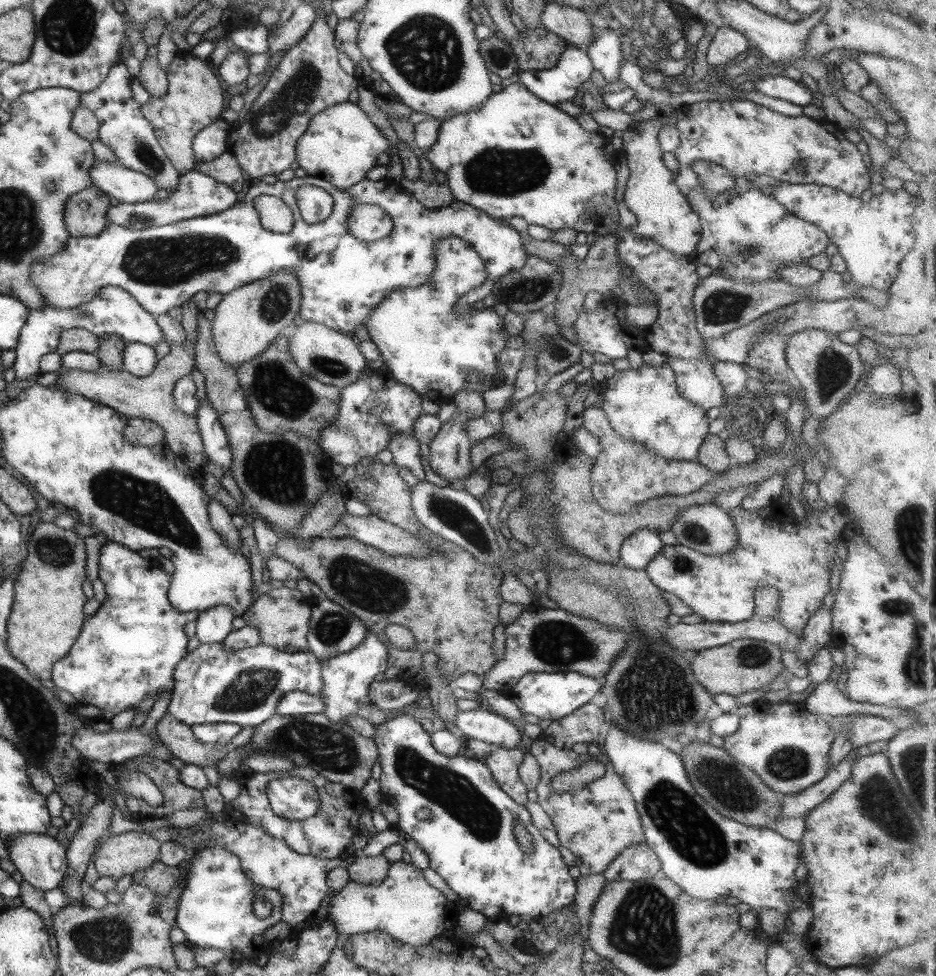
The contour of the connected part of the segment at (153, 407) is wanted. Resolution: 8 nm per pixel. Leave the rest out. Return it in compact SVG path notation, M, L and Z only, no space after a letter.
M190 301L181 306L182 318L179 320L184 332L184 343L179 346L171 345L167 356L156 362L153 372L149 376L137 377L123 370L109 370L103 365L95 371L67 370L62 366L55 385L69 394L80 394L93 402L108 406L129 418L146 418L160 426L163 431L164 443L167 448L178 454L191 470L202 471L208 467L208 458L202 447L202 440L195 414L185 414L174 403L172 390L175 381L193 370L194 350L192 344L197 336L196 312L199 306Z

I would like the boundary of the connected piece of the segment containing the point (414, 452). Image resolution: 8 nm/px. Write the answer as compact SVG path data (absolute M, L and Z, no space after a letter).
M395 435L386 446L386 449L391 452L393 464L398 467L405 467L411 474L415 475L417 480L430 478L430 475L422 465L421 456L419 453L419 444L415 439L409 436Z

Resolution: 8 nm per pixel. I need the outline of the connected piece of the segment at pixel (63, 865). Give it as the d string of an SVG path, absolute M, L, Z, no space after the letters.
M19 834L13 835L6 844L8 860L16 868L16 877L39 890L57 887L59 880L66 876L68 867L66 849L59 845L55 838L48 835Z

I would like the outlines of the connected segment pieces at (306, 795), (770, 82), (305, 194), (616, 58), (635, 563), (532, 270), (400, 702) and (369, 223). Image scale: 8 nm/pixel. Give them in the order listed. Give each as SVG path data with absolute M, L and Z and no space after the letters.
M298 776L270 780L266 784L266 798L277 817L289 820L313 817L320 803L315 785Z
M784 75L756 78L755 81L755 90L767 97L784 100L801 107L811 102L810 90Z
M315 186L301 190L298 195L299 209L303 222L314 225L316 222L323 222L332 211L331 196L321 188Z
M599 25L596 26L594 39L589 43L589 47L584 49L592 68L603 76L608 85L618 80L619 67L624 62L619 47L619 39L613 31Z
M639 528L621 544L619 559L631 570L644 570L663 546L659 533Z
M527 254L526 261L516 271L508 272L495 280L489 296L494 303L505 304L509 311L523 315L533 311L539 311L547 304L552 304L557 298L562 287L561 269L538 256Z
M394 679L371 682L368 686L368 699L381 710L401 710L419 698L418 691L403 681Z
M376 204L352 206L346 220L348 233L359 240L369 242L386 237L390 233L391 219Z

